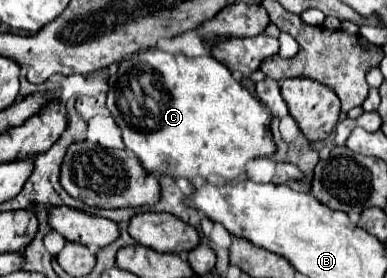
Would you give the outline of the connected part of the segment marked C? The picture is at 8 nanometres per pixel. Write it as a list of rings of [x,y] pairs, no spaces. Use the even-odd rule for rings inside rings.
[[[160,49],[132,55],[120,63],[118,71],[108,79],[108,101],[106,107],[112,113],[116,125],[122,129],[126,149],[130,149],[152,175],[170,175],[182,179],[204,179],[216,177],[226,183],[246,175],[246,163],[258,157],[272,157],[276,143],[270,131],[268,109],[246,89],[218,59],[186,57],[182,53],[166,53]]]

